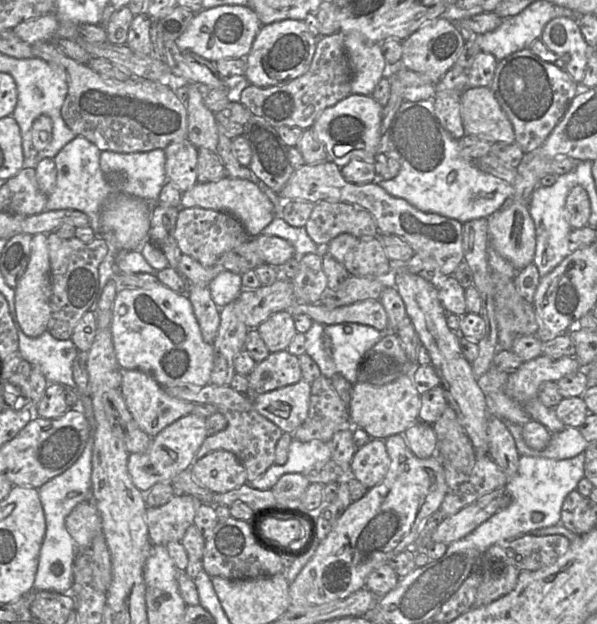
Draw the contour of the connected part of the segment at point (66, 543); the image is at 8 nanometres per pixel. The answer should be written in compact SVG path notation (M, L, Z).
M89 437L83 453L65 472L50 479L39 489L39 497L45 514L46 533L39 555L34 581L35 591L51 591L69 594L73 584L73 564L77 546L66 528L66 518L80 503L92 500L92 452L95 437Z

